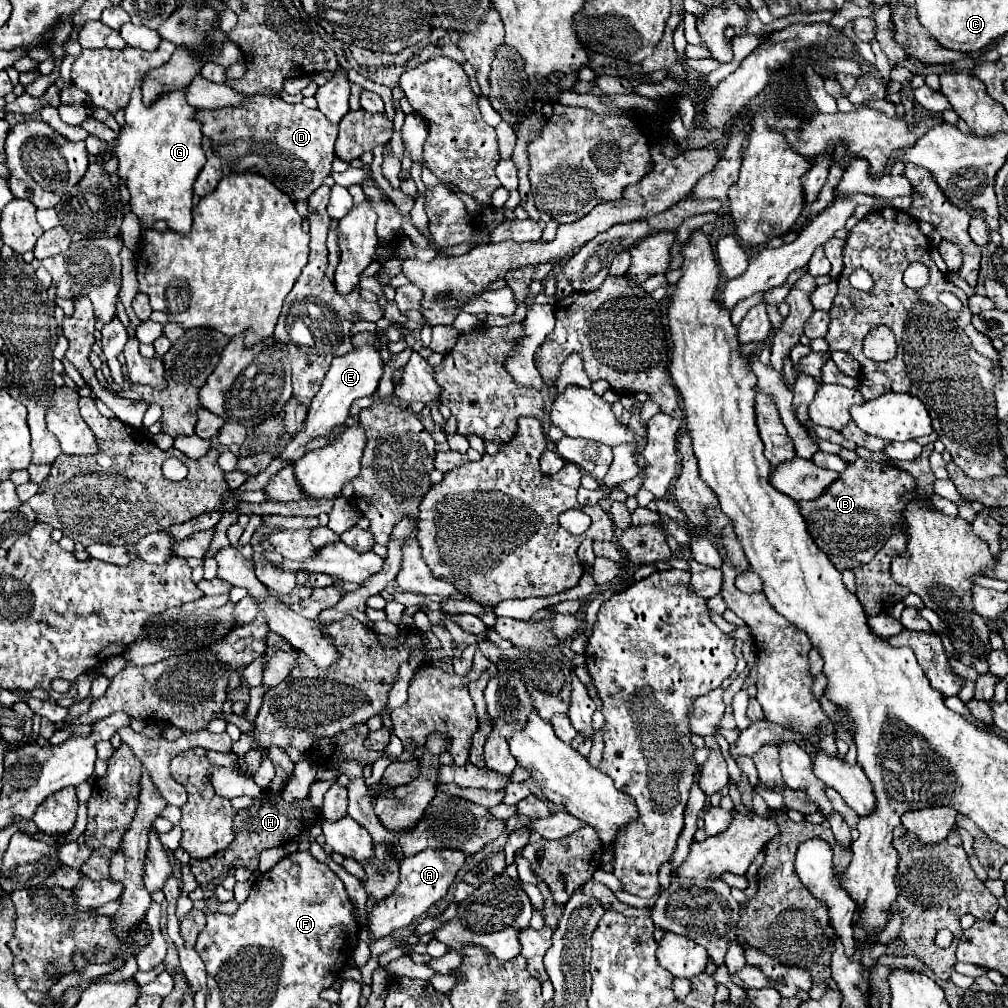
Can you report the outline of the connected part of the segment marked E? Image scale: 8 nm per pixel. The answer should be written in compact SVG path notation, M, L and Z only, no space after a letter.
M360 346L354 352L350 352L348 356L340 356L336 362L332 362L320 392L314 396L310 408L308 408L308 416L304 420L304 428L300 432L296 432L288 444L280 450L278 458L284 462L292 462L296 464L304 454L306 454L306 444L312 442L318 436L324 436L328 432L332 432L334 428L346 424L348 420L348 410L350 404L356 398L364 398L364 396L374 396L376 388L378 388L378 380L382 376L382 358L378 354L378 350L374 346Z

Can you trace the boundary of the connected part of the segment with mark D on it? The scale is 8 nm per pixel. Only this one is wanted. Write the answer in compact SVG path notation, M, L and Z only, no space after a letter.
M250 96L248 104L240 108L200 110L198 118L204 134L202 148L208 158L194 188L200 198L212 194L226 174L254 170L272 178L282 192L298 202L308 200L332 172L338 126L330 124L320 110L310 110L304 104L286 104L278 96Z

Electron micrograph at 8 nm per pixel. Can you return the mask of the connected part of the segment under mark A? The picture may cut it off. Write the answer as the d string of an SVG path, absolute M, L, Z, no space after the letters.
M422 850L412 858L404 858L404 866L400 866L400 882L396 890L386 896L372 912L370 936L372 940L382 938L398 928L410 926L416 918L420 918L432 904L446 896L448 888L454 882L456 872L466 864L464 852L448 852L448 850Z

